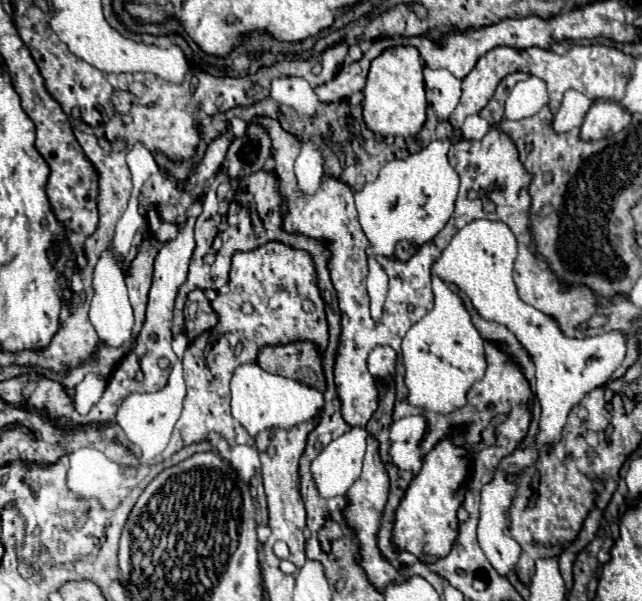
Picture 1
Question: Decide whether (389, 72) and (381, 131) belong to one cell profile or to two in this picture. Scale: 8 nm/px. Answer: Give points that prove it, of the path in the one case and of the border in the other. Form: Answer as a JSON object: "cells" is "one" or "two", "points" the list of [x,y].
{"cells":"one","points":[[383,101]]}

